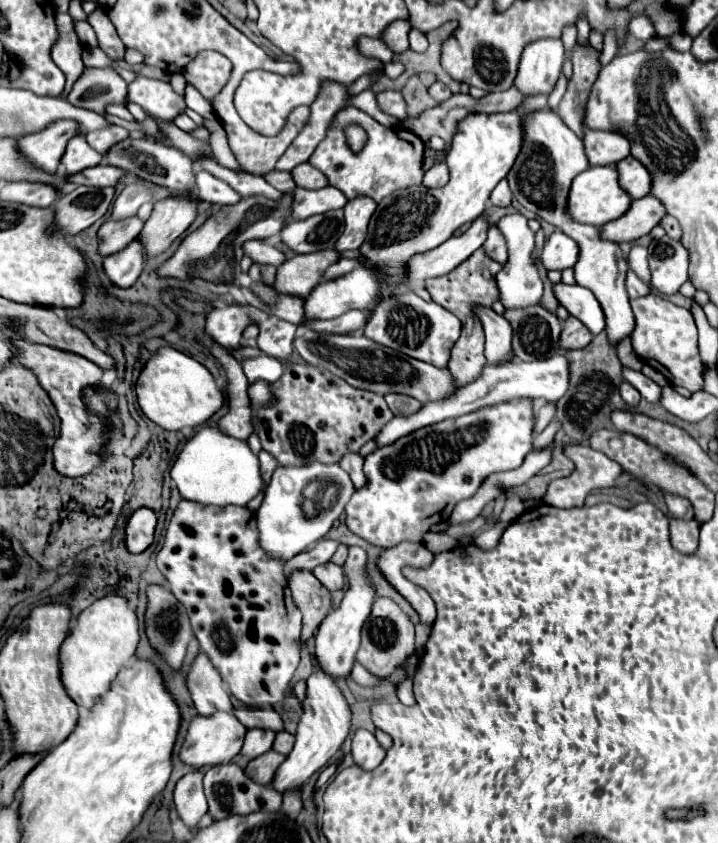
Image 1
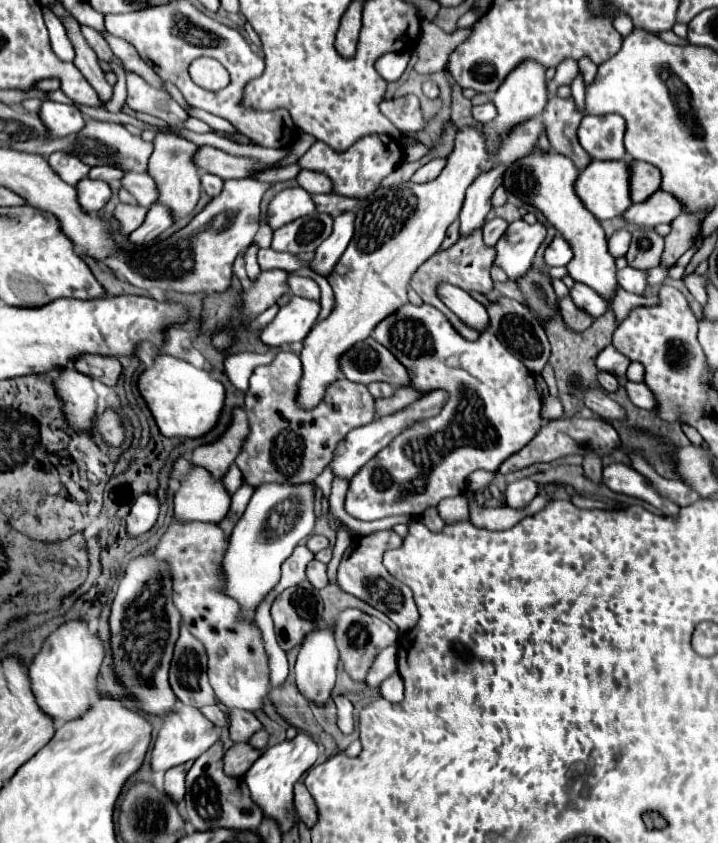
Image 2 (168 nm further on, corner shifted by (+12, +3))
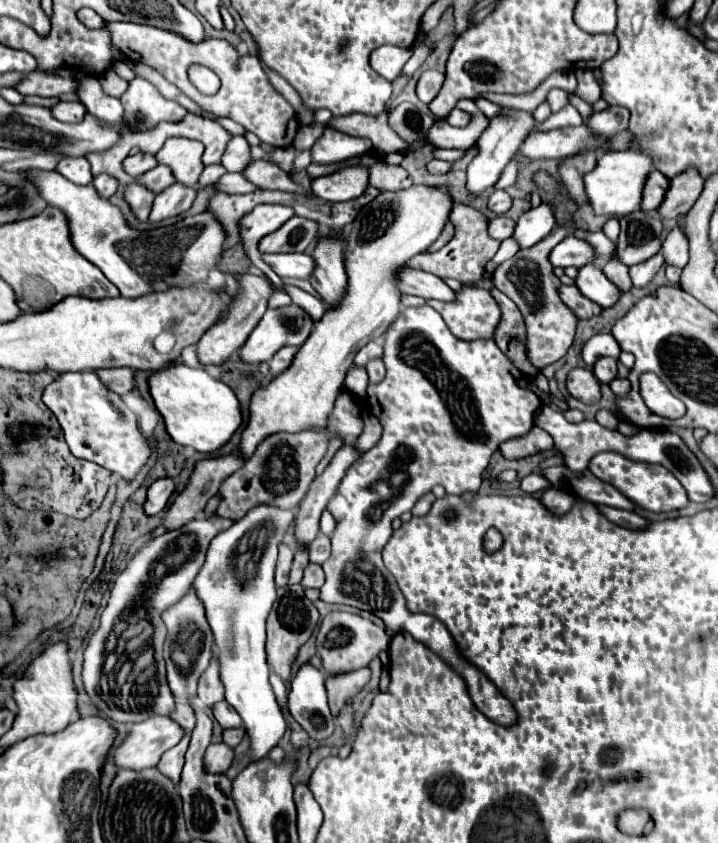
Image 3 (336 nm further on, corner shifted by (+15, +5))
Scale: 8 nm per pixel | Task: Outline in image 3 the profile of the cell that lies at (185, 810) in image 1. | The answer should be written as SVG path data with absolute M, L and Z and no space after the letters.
M185 734L183 740L179 740L179 744L177 744L175 748L169 748L169 750L161 756L161 760L159 760L159 764L157 764L157 768L159 768L161 772L165 772L165 776L169 776L175 784L179 782L179 776L181 776L183 756L185 756L185 752L187 752L187 744L189 744L189 734Z

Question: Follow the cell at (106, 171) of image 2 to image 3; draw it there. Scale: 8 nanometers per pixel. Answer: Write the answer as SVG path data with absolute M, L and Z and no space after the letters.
M137 152L137 154L133 154L133 156L127 156L127 158L125 158L125 164L123 164L125 172L127 172L129 176L133 176L133 178L145 174L147 170L151 170L151 168L155 168L155 166L157 166L155 156L153 156L153 154L143 154L143 152Z

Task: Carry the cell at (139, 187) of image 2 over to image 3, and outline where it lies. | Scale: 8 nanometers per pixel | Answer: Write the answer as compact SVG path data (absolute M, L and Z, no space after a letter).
M159 164L157 168L153 168L153 170L145 172L145 176L139 176L137 180L141 180L145 186L153 188L153 192L155 192L155 194L159 194L159 192L161 192L161 190L165 190L167 186L175 184L175 176L173 176L171 168L163 166L163 164Z

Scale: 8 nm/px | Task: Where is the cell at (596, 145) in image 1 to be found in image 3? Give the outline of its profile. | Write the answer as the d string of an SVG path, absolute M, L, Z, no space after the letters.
M609 106L603 112L595 112L587 126L593 128L597 134L603 136L613 136L621 130L627 130L627 122L629 122L629 110L621 108L621 106Z

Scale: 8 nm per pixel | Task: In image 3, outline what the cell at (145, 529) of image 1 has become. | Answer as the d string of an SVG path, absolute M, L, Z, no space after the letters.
M173 478L155 480L155 482L149 486L149 490L147 490L147 502L145 502L145 506L143 506L145 514L147 514L147 516L159 514L159 512L167 506L167 502L169 502L169 498L171 498L173 492L175 492L175 482L173 482Z

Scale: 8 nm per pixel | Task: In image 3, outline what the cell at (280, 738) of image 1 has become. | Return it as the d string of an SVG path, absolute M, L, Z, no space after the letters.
M229 728L229 730L223 730L223 742L231 748L235 748L241 740L243 740L245 732L241 728Z

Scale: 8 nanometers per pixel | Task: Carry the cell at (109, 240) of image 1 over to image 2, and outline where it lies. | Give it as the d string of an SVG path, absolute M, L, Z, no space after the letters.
M118 204L114 208L114 220L120 224L120 232L122 234L130 234L144 222L146 212L148 212L148 208L142 208L142 206Z

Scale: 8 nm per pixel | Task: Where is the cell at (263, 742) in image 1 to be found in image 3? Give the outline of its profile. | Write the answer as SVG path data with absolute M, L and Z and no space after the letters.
M217 702L211 706L215 720L221 724L221 728L241 728L241 718L237 716L237 712L233 712L233 708L229 708L229 704Z

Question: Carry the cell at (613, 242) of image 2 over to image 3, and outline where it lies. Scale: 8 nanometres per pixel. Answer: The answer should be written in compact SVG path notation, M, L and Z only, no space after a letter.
M613 216L613 218L609 218L607 222L605 222L605 226L603 226L603 232L605 232L605 236L611 240L611 242L617 242L617 236L619 236L619 220Z

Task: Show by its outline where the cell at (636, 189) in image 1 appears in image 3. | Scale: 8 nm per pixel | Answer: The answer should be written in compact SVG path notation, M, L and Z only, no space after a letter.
M653 170L649 174L649 180L645 182L645 196L643 196L641 208L657 210L665 198L667 190L669 190L669 178L665 174L661 174L659 170Z

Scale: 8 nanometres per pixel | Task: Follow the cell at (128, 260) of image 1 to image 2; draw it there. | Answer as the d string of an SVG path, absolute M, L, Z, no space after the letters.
M154 204L148 214L146 214L146 220L142 222L142 226L138 230L134 230L128 240L132 244L146 244L146 242L152 242L154 238L158 238L170 224L172 224L172 214L168 212L168 208L160 206L160 204Z

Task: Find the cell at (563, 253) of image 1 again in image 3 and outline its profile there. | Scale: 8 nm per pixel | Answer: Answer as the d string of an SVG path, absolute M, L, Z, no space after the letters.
M567 236L563 242L559 242L553 248L549 260L553 266L561 266L561 268L567 268L567 266L583 268L595 260L595 250L585 240L579 240L575 236Z

